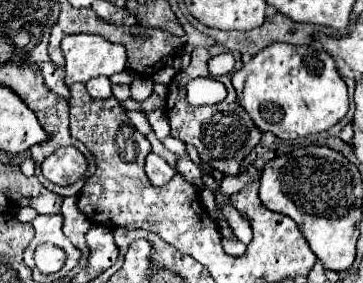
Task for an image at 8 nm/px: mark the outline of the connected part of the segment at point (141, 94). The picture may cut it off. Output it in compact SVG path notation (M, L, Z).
M138 76L132 84L130 84L130 90L132 90L132 98L142 102L146 100L150 94L152 94L152 86L154 86L154 80L152 78L144 78L144 76Z

